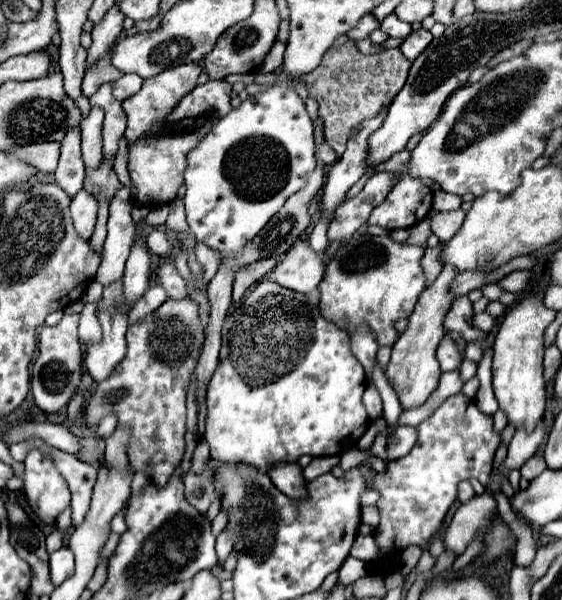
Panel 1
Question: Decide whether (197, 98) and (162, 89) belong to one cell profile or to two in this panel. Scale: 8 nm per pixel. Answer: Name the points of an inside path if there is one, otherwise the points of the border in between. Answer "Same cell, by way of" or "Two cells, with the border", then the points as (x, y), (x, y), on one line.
Two cells, with the border (129, 144), (145, 137), (145, 134), (149, 133), (153, 124), (164, 122), (168, 115), (176, 108), (176, 105), (192, 89), (195, 89), (197, 85)

